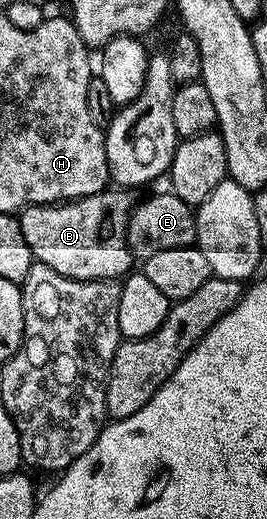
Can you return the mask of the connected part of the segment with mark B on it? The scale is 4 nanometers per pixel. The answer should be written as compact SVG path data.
M107 187L101 193L56 205L30 205L21 210L19 220L23 239L40 264L76 281L117 281L134 268L127 231L129 214L135 208L132 192Z

